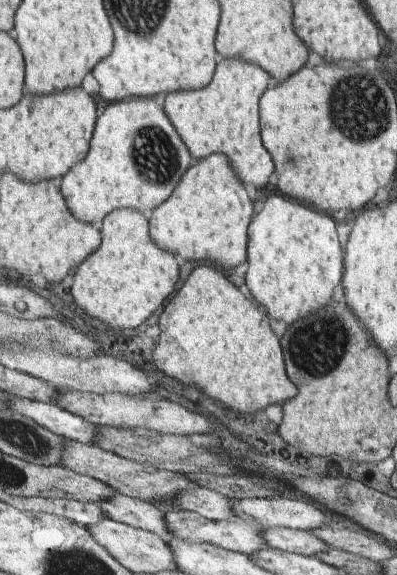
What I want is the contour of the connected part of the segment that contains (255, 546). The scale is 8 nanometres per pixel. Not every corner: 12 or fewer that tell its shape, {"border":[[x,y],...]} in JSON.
{"border":[[194,511],[165,512],[174,537],[246,555],[268,547],[264,528],[211,521]]}

